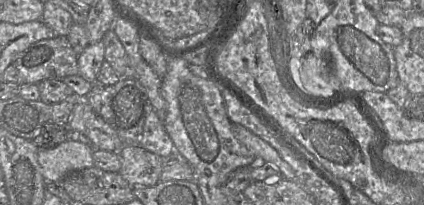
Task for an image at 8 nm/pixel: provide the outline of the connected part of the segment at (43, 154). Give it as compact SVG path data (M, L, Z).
M66 140L50 149L38 149L38 163L46 182L61 182L73 171L94 166L93 147Z

